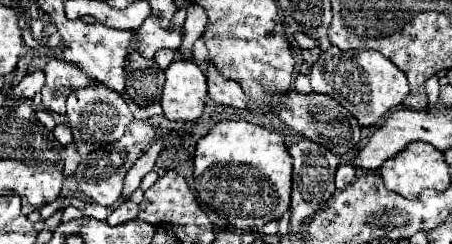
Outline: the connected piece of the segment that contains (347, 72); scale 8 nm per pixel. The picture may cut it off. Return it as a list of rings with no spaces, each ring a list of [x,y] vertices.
[[[330,46],[312,64],[310,82],[314,92],[334,98],[358,120],[360,126],[378,124],[392,108],[402,104],[408,94],[406,74],[376,50],[340,50]]]

